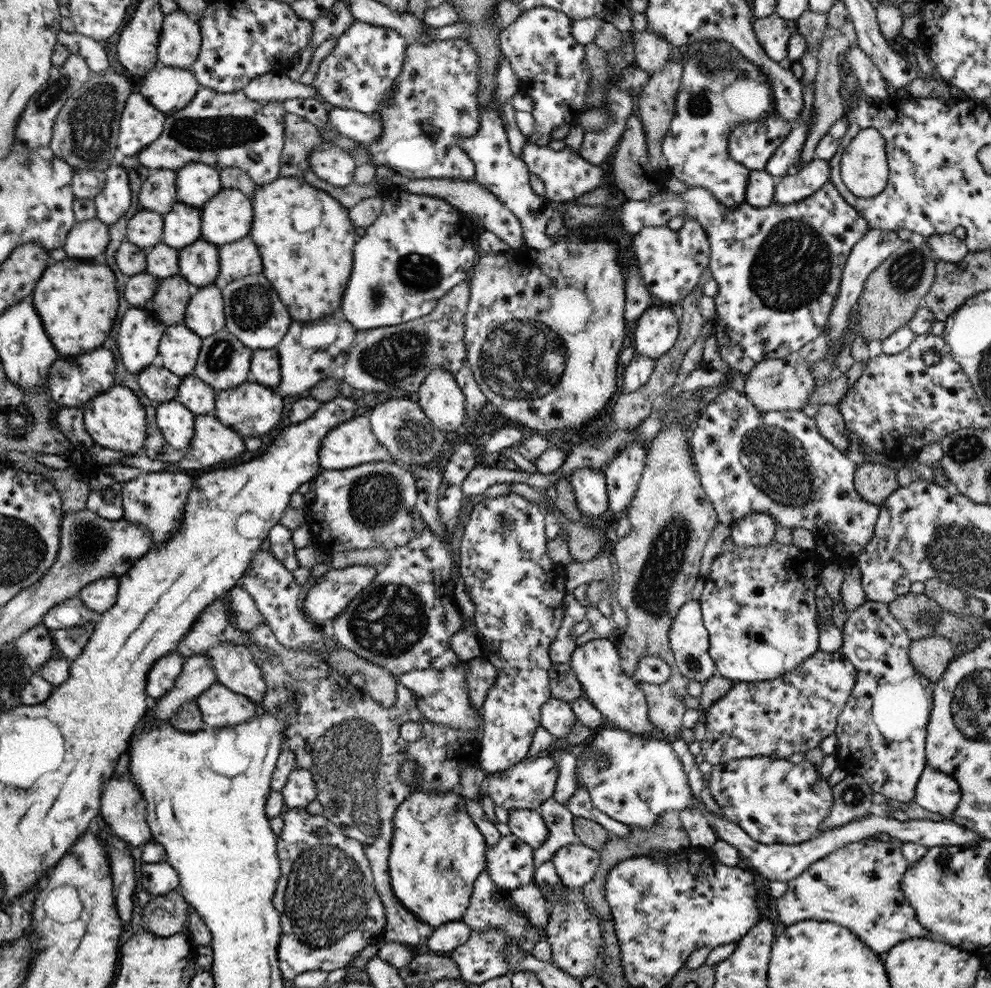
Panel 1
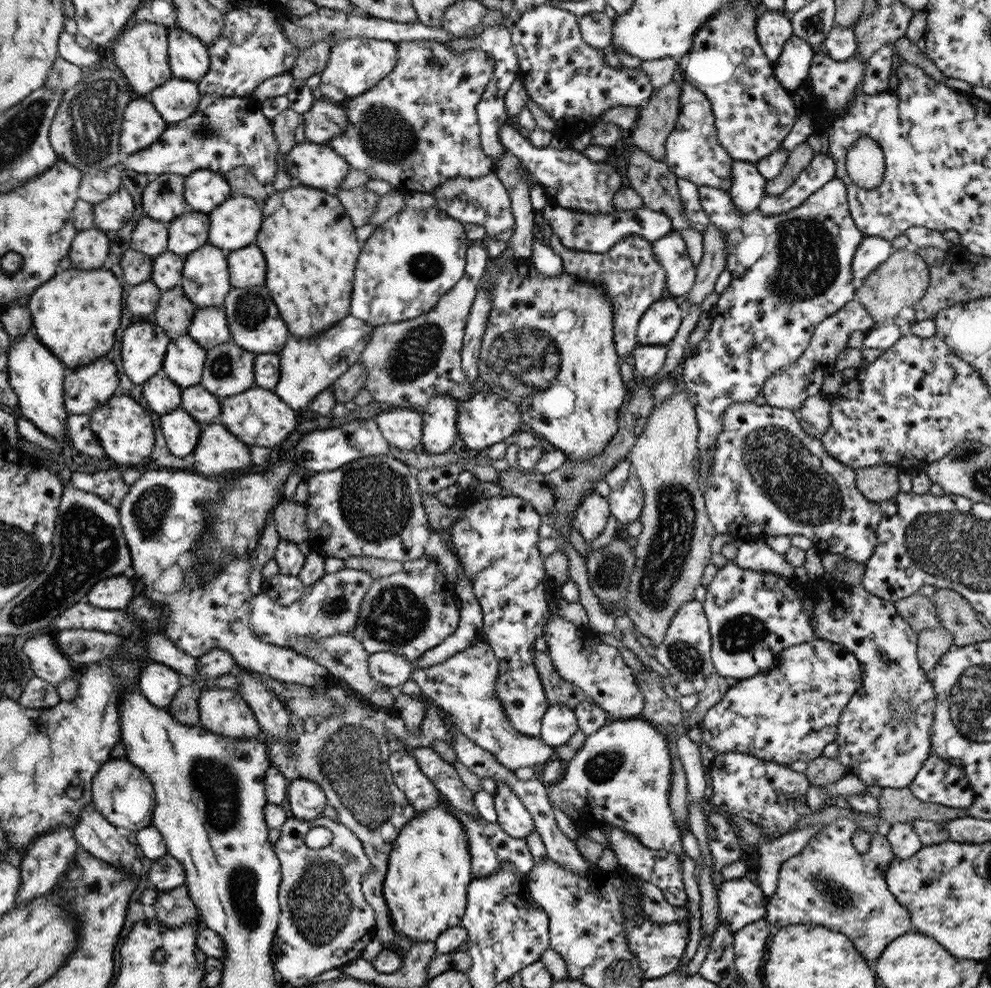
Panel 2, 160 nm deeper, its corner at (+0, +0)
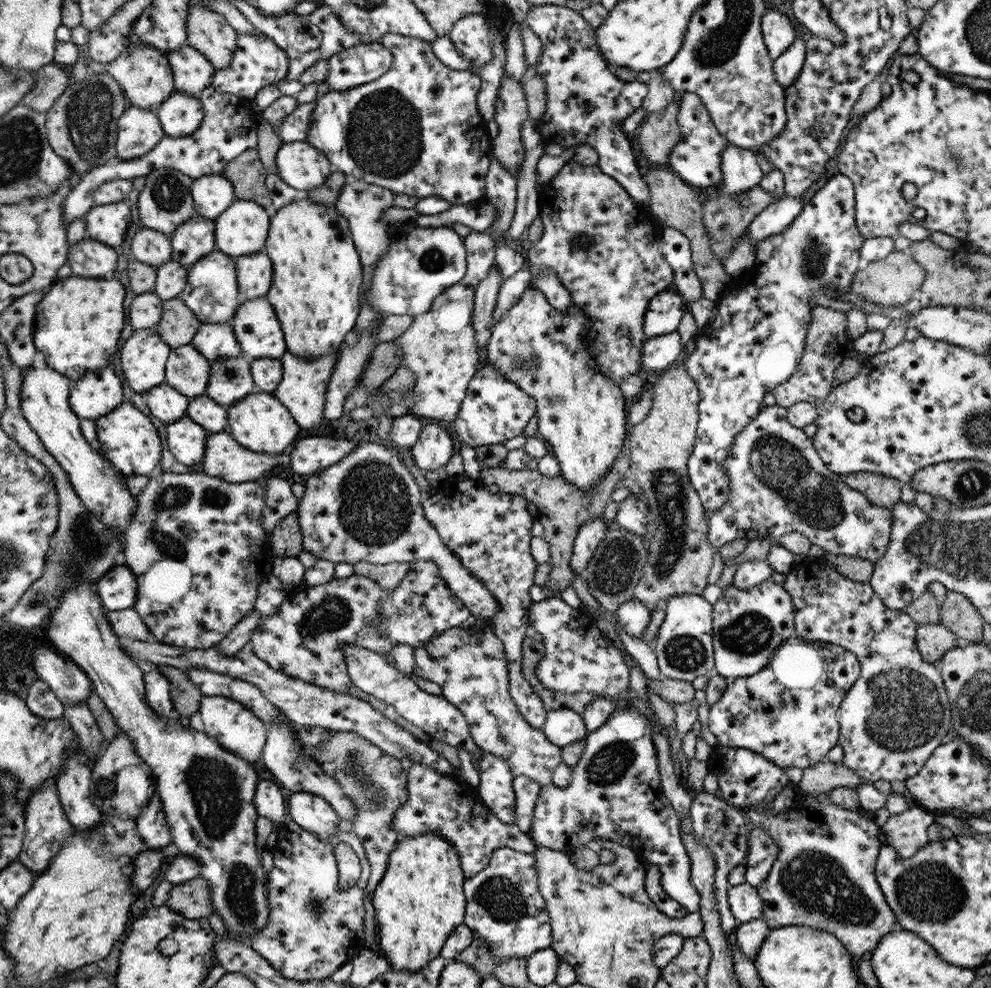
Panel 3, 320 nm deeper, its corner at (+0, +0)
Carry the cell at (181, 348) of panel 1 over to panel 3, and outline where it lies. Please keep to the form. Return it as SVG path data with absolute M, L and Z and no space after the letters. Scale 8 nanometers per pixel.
M192 344L172 349L166 365L166 383L190 400L207 393L211 362Z

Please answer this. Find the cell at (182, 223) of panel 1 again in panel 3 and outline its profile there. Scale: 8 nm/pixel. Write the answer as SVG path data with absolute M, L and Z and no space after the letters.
M198 213L181 224L170 239L173 259L187 268L218 249L215 244L215 221L207 220Z

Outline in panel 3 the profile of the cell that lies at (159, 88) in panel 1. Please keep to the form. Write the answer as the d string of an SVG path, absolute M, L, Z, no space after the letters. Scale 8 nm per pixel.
M173 91L155 112L163 131L176 138L191 136L203 122L202 101L194 95Z

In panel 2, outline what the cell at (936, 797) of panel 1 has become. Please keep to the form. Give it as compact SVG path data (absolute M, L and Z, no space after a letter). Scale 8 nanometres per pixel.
M936 755L920 767L909 789L924 802L966 809L974 804L975 792L965 770Z

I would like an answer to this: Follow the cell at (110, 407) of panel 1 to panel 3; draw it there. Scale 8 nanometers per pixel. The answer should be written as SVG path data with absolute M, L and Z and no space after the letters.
M122 403L112 413L94 421L103 456L126 477L135 474L151 476L159 471L162 460L162 442L154 424L138 408Z

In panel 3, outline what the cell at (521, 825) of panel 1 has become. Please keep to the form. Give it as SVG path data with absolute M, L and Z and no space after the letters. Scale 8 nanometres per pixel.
M484 751L477 762L480 783L477 786L483 801L504 824L516 826L515 794L513 778L515 777L503 758Z

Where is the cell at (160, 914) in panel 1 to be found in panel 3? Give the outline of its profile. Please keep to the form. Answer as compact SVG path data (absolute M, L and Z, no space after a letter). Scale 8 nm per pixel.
M197 877L173 886L166 906L184 917L197 919L213 913L208 880Z

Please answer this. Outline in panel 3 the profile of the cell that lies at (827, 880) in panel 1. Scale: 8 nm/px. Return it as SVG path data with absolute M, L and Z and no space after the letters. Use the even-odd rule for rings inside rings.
M829 793L809 794L807 800L804 804L796 803L796 806L777 814L770 814L772 804L768 806L766 803L750 805L743 812L748 818L750 828L764 830L764 833L774 839L780 848L780 854L768 878L756 887L764 904L761 919L771 929L806 924L830 932L857 958L869 956L879 943L880 937L897 928L896 915L886 904L875 872L882 847L880 842L882 830L876 824L874 812L864 808L858 811L842 808L829 799ZM788 811L792 812L792 816L797 812L798 818L787 817Z

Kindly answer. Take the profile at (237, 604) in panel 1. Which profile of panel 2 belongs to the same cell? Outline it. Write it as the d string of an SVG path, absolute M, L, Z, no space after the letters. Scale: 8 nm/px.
M360 569L339 570L325 573L321 580L305 587L304 594L294 604L281 605L266 593L258 593L252 599L251 632L262 642L291 648L293 638L308 637L320 640L332 635L352 635L360 619L363 599L374 582L371 573Z

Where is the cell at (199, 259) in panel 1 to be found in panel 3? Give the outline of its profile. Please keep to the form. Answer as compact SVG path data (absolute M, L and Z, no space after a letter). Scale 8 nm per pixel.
M218 249L204 256L188 268L188 283L179 298L203 323L232 324L242 301L235 258Z

